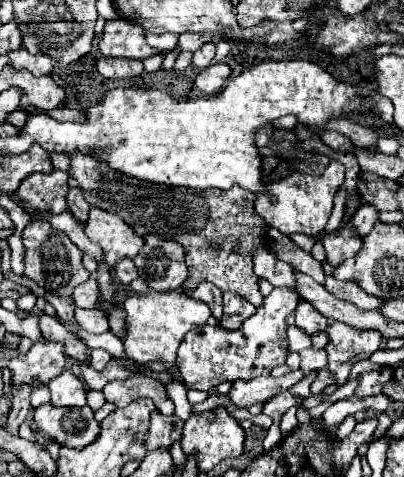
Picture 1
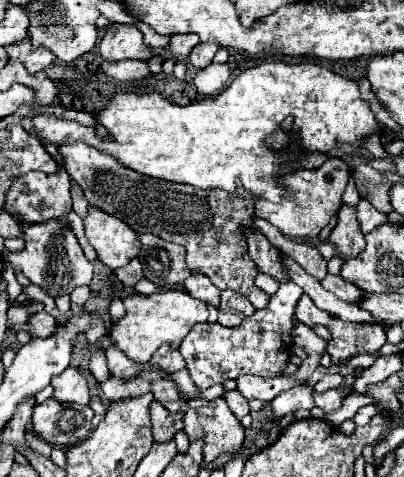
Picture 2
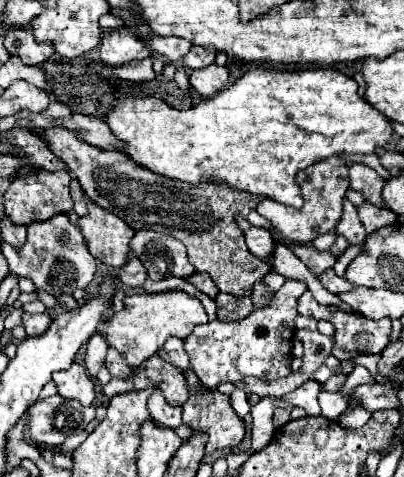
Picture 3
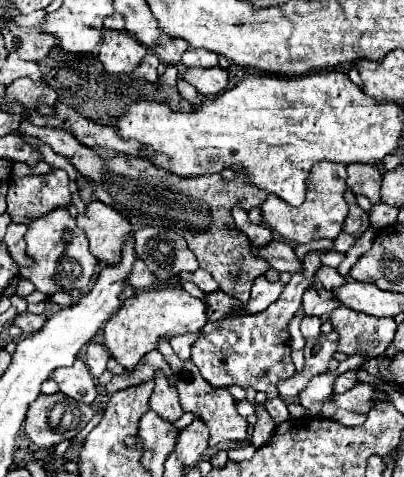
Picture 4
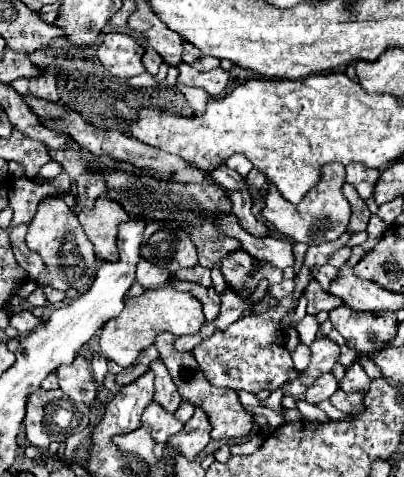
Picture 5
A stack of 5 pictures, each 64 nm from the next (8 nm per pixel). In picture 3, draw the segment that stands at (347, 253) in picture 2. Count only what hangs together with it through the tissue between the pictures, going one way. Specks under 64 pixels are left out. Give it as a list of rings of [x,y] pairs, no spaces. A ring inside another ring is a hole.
[[[344,198],[344,214],[336,226],[336,234],[346,236],[350,244],[362,244],[366,238],[366,228],[358,218],[358,208],[348,198]]]

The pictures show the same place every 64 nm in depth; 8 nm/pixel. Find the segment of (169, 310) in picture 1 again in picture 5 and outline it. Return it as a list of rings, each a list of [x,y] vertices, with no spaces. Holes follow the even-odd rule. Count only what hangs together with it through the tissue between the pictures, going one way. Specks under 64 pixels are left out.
[[[170,286],[146,290],[138,298],[128,298],[122,314],[118,318],[108,320],[100,334],[100,354],[108,360],[114,360],[120,366],[130,366],[138,352],[152,346],[154,338],[160,332],[172,332],[176,336],[194,334],[204,324],[202,304],[188,292],[178,292]]]

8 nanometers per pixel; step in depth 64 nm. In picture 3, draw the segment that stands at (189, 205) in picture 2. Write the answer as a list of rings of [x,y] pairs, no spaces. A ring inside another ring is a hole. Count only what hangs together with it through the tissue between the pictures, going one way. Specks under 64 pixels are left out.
[[[62,126],[42,130],[40,136],[68,166],[70,174],[78,178],[92,202],[108,208],[134,230],[156,230],[182,240],[196,272],[208,272],[220,292],[228,292],[238,298],[250,296],[254,282],[272,270],[270,264],[256,260],[256,256],[248,252],[244,232],[236,224],[236,214],[246,218],[250,210],[264,200],[264,196],[252,196],[250,192],[228,188],[228,184],[188,184],[168,180],[168,176],[156,176],[156,172],[140,168],[140,164],[128,160],[122,152],[94,148]]]

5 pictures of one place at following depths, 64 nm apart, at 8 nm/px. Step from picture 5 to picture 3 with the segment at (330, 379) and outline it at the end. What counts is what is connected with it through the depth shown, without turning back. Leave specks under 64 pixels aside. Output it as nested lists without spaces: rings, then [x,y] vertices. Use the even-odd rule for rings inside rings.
[[[308,380],[304,382],[298,390],[290,392],[284,396],[286,404],[292,406],[302,406],[308,416],[320,416],[320,404],[318,404],[318,394],[322,392],[322,382],[318,380]]]

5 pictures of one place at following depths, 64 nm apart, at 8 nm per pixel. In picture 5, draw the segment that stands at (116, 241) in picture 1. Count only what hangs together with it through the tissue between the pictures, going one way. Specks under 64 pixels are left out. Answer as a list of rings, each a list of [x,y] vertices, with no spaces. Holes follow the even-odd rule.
[[[99,197],[94,208],[86,208],[78,214],[78,220],[94,244],[94,252],[98,258],[106,262],[116,262],[118,246],[116,246],[116,226],[118,222],[128,220],[128,212],[114,200]]]

